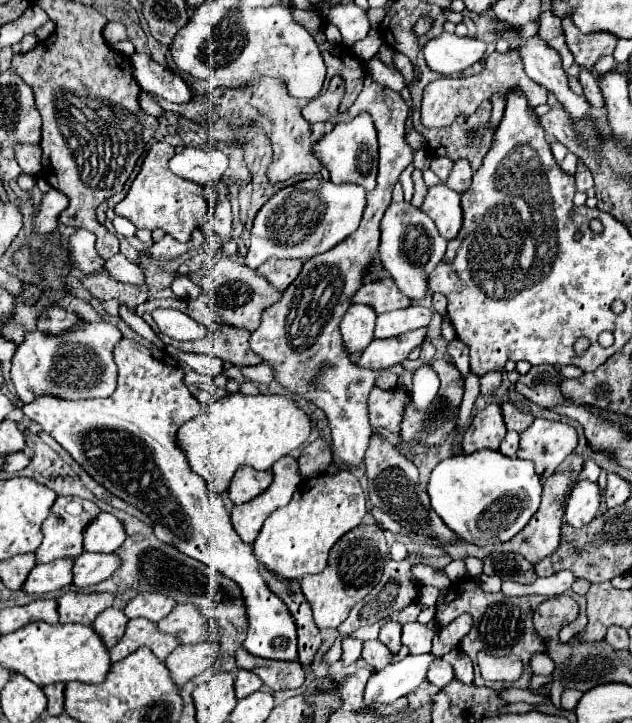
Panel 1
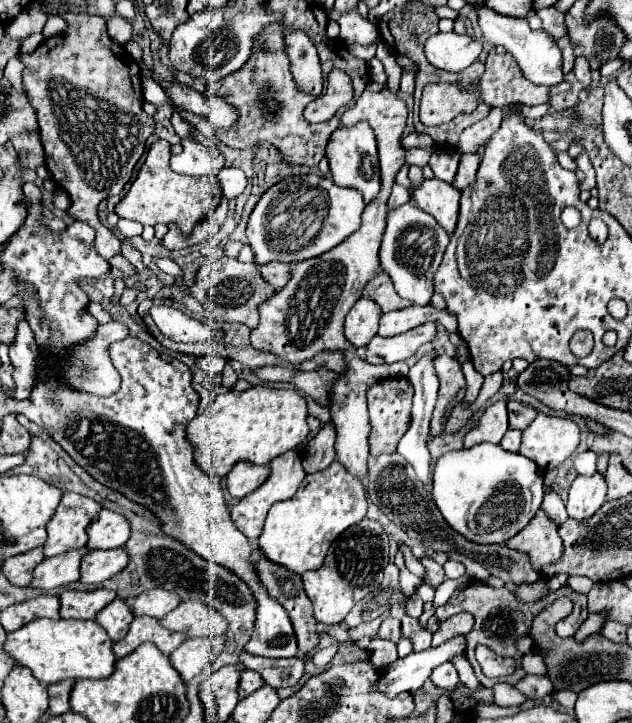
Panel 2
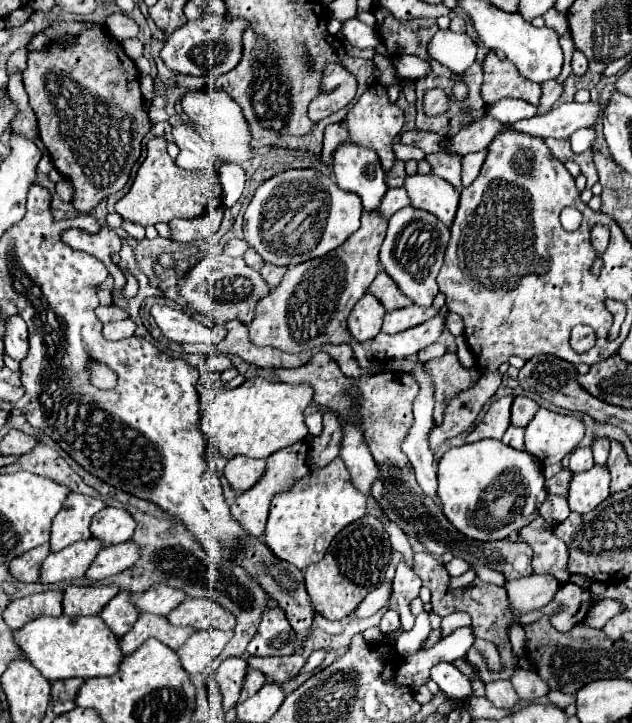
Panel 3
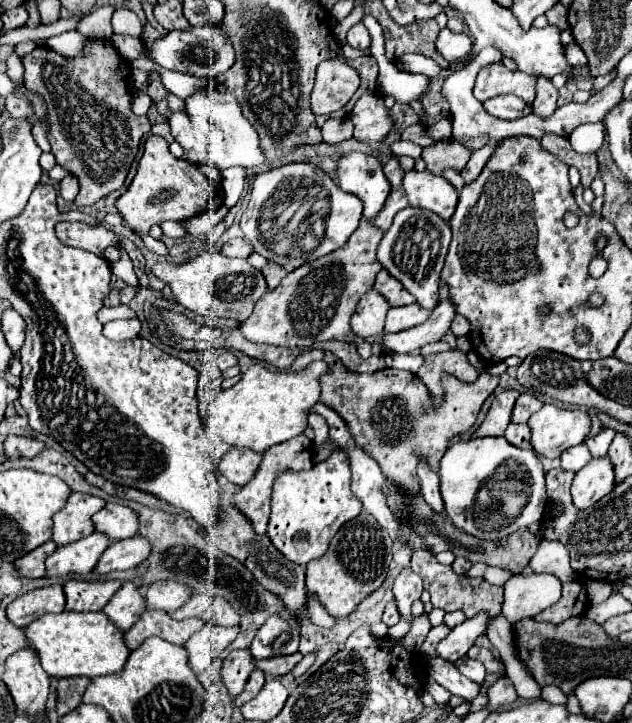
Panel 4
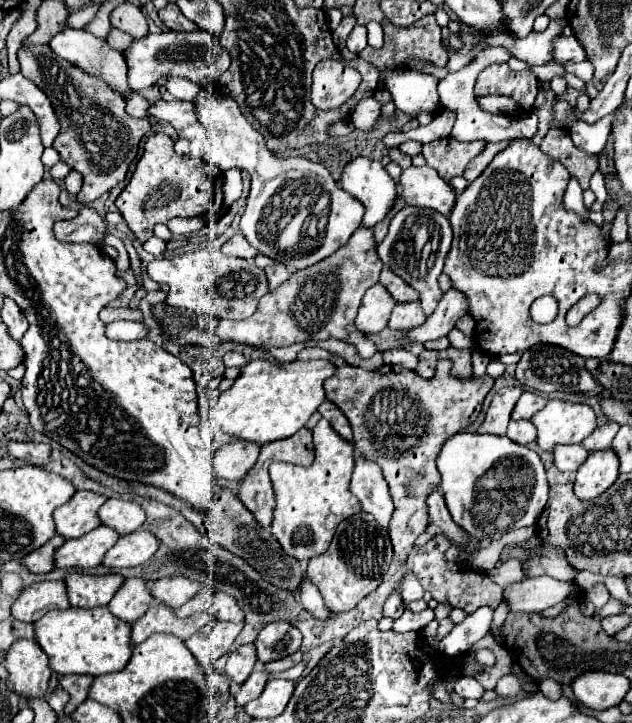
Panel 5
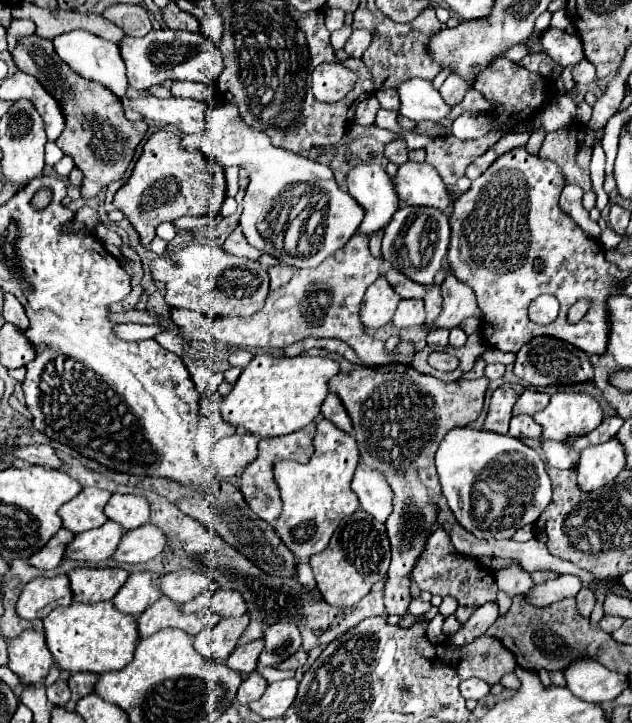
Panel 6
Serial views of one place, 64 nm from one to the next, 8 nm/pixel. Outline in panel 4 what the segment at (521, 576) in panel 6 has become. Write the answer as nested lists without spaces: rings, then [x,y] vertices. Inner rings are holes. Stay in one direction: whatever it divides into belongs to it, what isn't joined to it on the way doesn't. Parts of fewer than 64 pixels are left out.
[[[488,568],[486,572],[484,572],[484,578],[490,582],[490,584],[498,584],[498,586],[502,586],[506,580],[510,580],[512,578],[512,574],[508,574],[508,570],[502,570],[502,568]]]

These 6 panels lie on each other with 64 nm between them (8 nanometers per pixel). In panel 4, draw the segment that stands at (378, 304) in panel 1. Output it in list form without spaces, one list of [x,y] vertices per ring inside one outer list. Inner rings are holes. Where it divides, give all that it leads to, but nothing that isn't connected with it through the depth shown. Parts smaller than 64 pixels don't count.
[[[384,268],[376,276],[374,288],[384,294],[384,298],[390,302],[390,306],[406,306],[406,304],[412,304],[416,300],[408,290],[404,290],[404,286],[400,284],[400,280],[392,278],[388,274],[388,270],[384,270]]]

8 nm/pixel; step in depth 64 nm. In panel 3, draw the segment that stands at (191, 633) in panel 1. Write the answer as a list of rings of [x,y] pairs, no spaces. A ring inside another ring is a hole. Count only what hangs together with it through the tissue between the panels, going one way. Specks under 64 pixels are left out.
[[[188,598],[184,600],[176,610],[172,610],[166,616],[172,624],[176,626],[194,626],[196,630],[210,630],[210,628],[218,628],[218,630],[232,630],[236,626],[236,616],[230,614],[224,606],[220,606],[218,602],[212,600],[196,600],[196,598]]]

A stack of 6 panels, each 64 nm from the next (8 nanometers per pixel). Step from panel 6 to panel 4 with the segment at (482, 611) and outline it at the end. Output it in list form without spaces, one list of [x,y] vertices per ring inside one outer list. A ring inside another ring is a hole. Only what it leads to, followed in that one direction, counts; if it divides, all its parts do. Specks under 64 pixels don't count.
[[[480,612],[480,614],[464,620],[456,628],[452,628],[452,632],[438,644],[438,656],[448,662],[456,662],[456,660],[464,658],[466,652],[472,648],[474,640],[478,636],[486,634],[486,626],[488,626],[486,612]]]

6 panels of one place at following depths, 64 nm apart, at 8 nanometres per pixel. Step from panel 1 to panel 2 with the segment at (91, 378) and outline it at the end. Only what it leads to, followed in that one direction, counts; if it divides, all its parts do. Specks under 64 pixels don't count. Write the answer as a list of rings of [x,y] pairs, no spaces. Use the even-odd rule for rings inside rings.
[[[20,320],[16,326],[16,338],[10,342],[10,360],[14,366],[14,384],[16,390],[10,390],[10,396],[16,398],[20,392],[20,400],[30,396],[32,380],[36,380],[36,342],[32,340],[32,330],[26,320]],[[122,322],[100,324],[96,336],[92,340],[88,340],[88,344],[82,344],[80,348],[76,348],[76,356],[72,356],[74,368],[72,370],[60,370],[60,372],[64,372],[64,376],[68,376],[68,384],[72,384],[74,388],[98,394],[98,396],[108,396],[108,394],[116,392],[120,388],[120,374],[116,372],[116,368],[108,360],[106,348],[108,348],[108,344],[112,344],[116,340],[124,340],[126,336],[128,336],[128,326]]]

